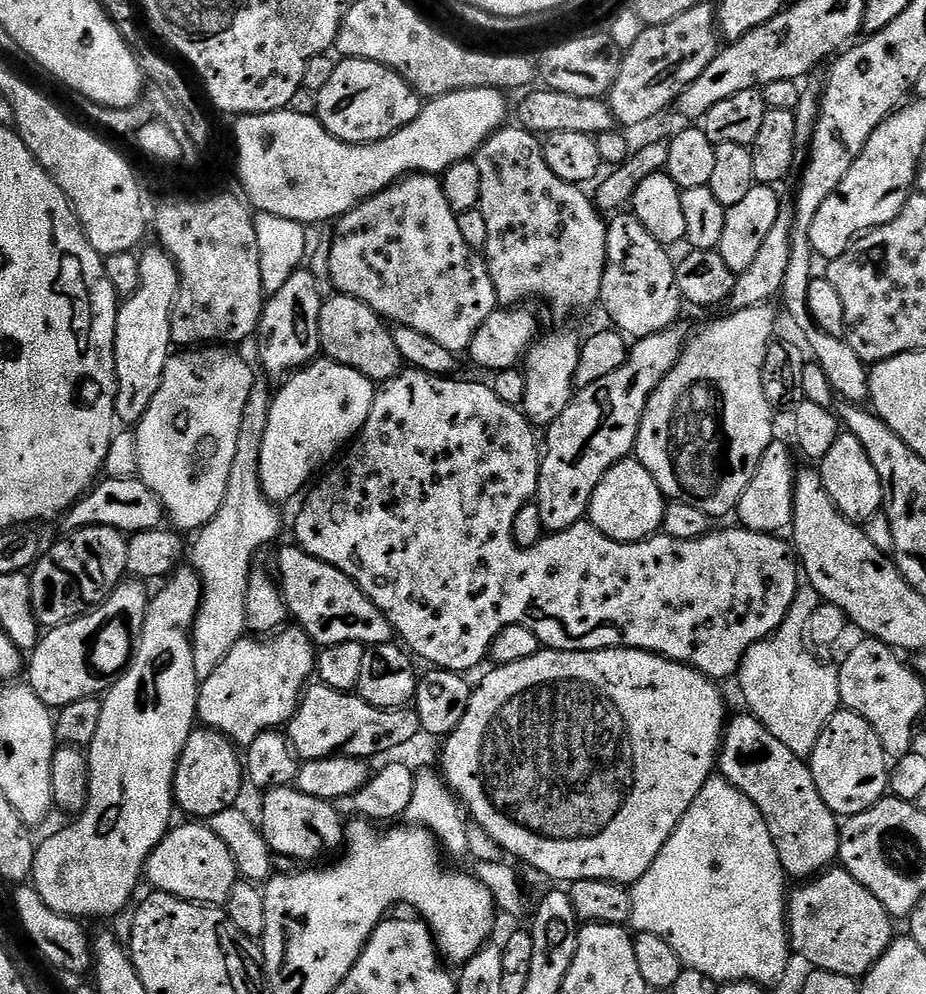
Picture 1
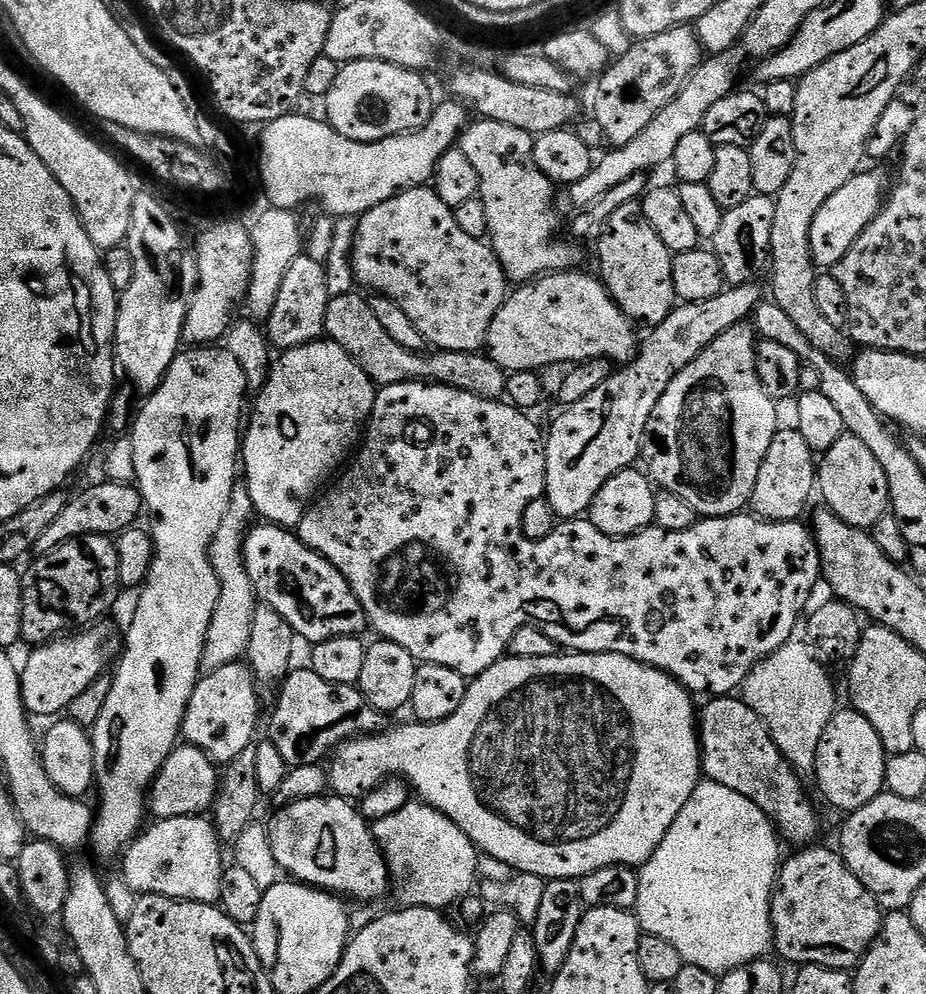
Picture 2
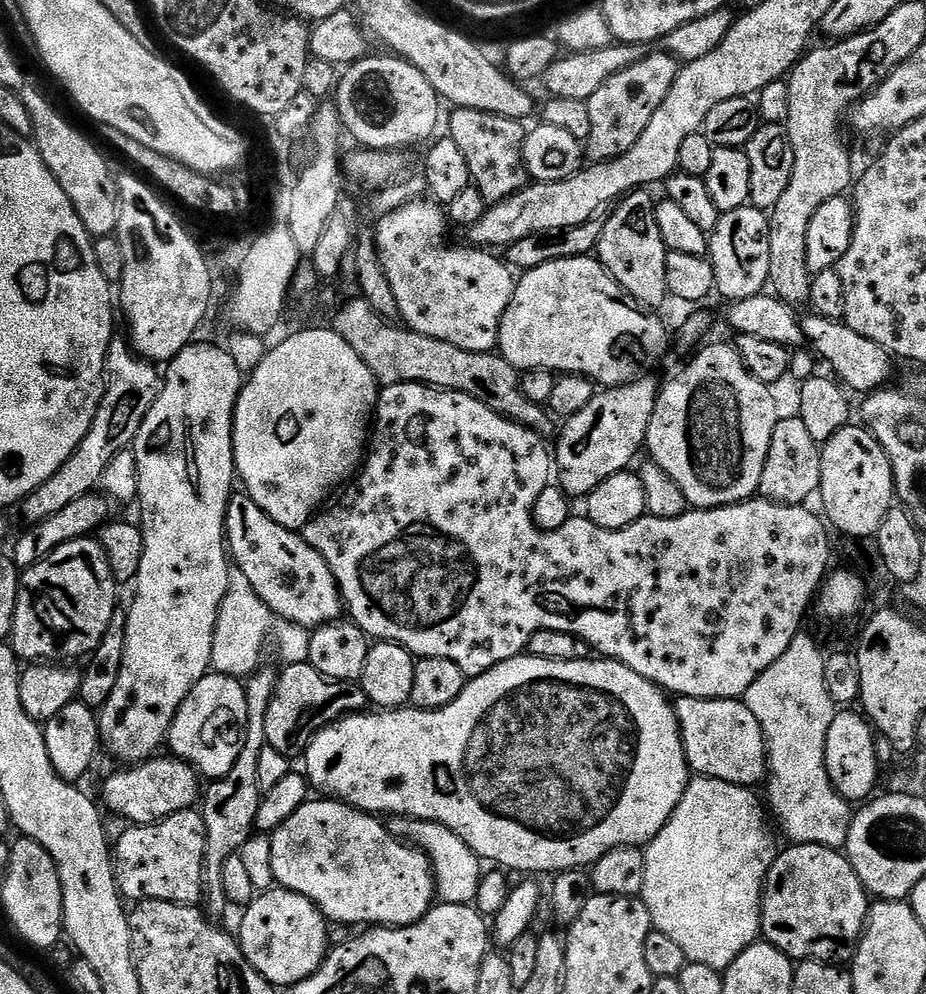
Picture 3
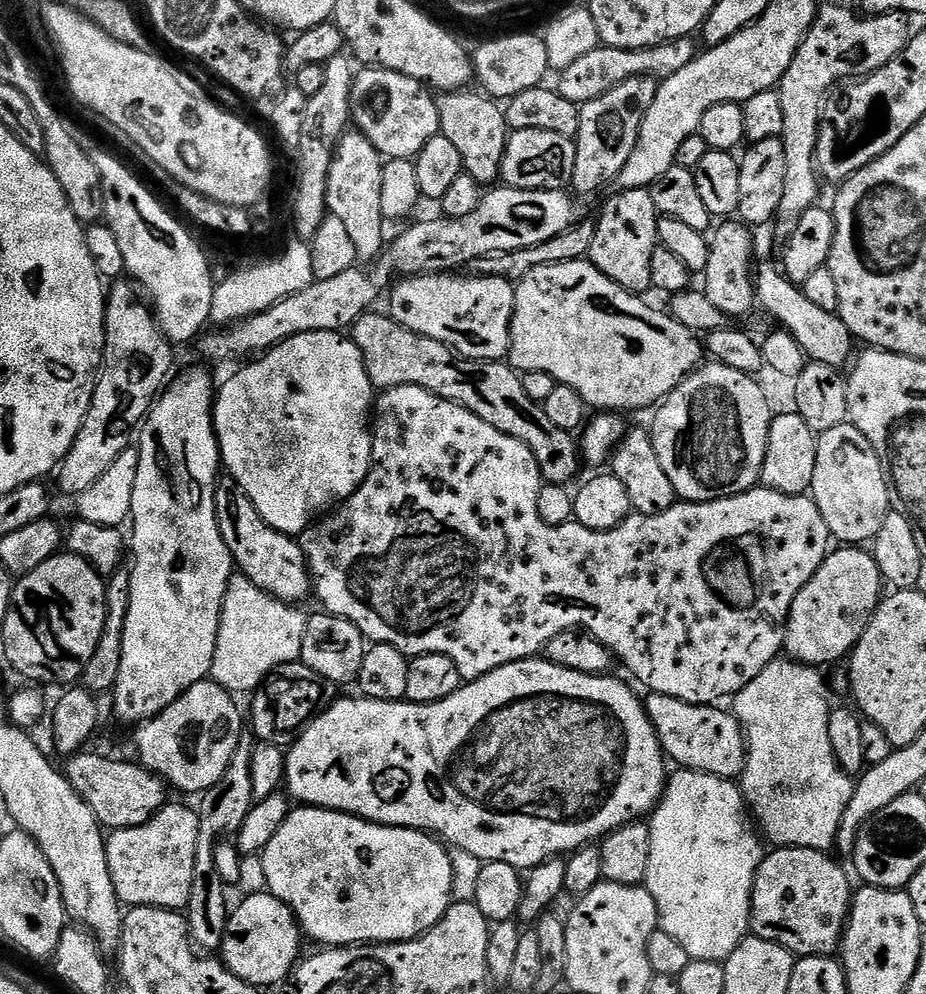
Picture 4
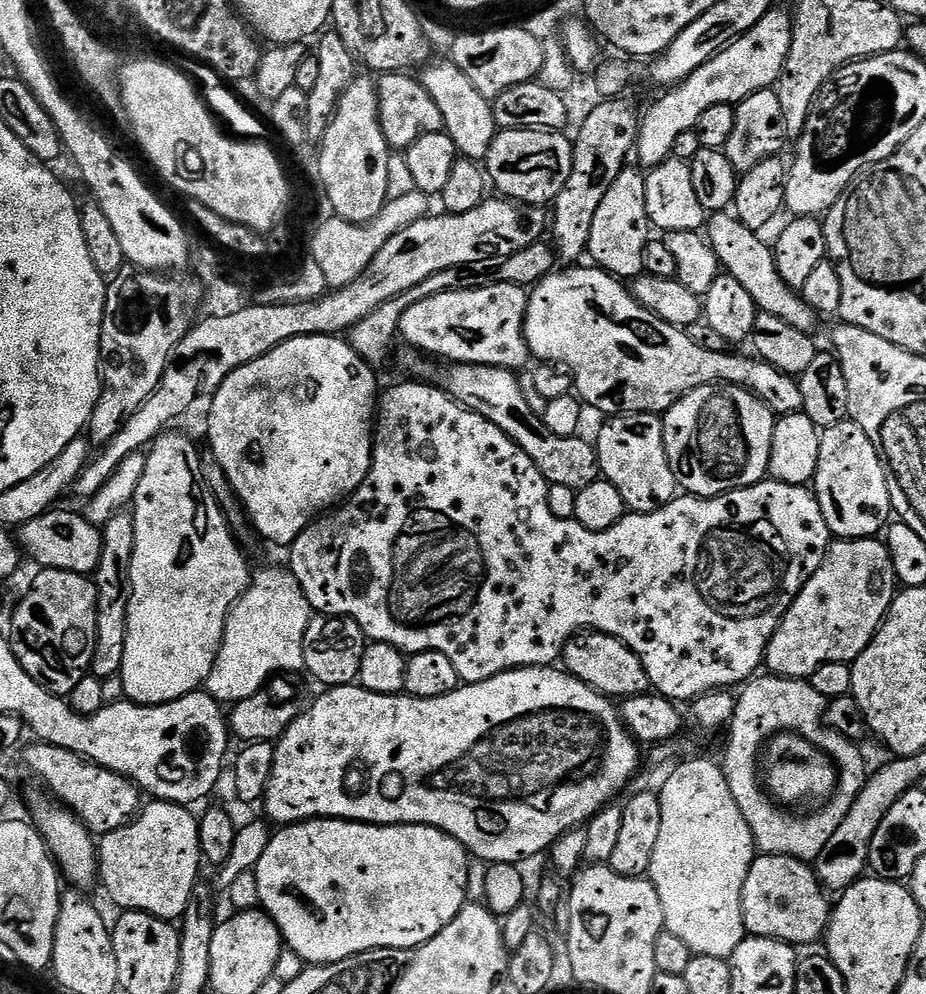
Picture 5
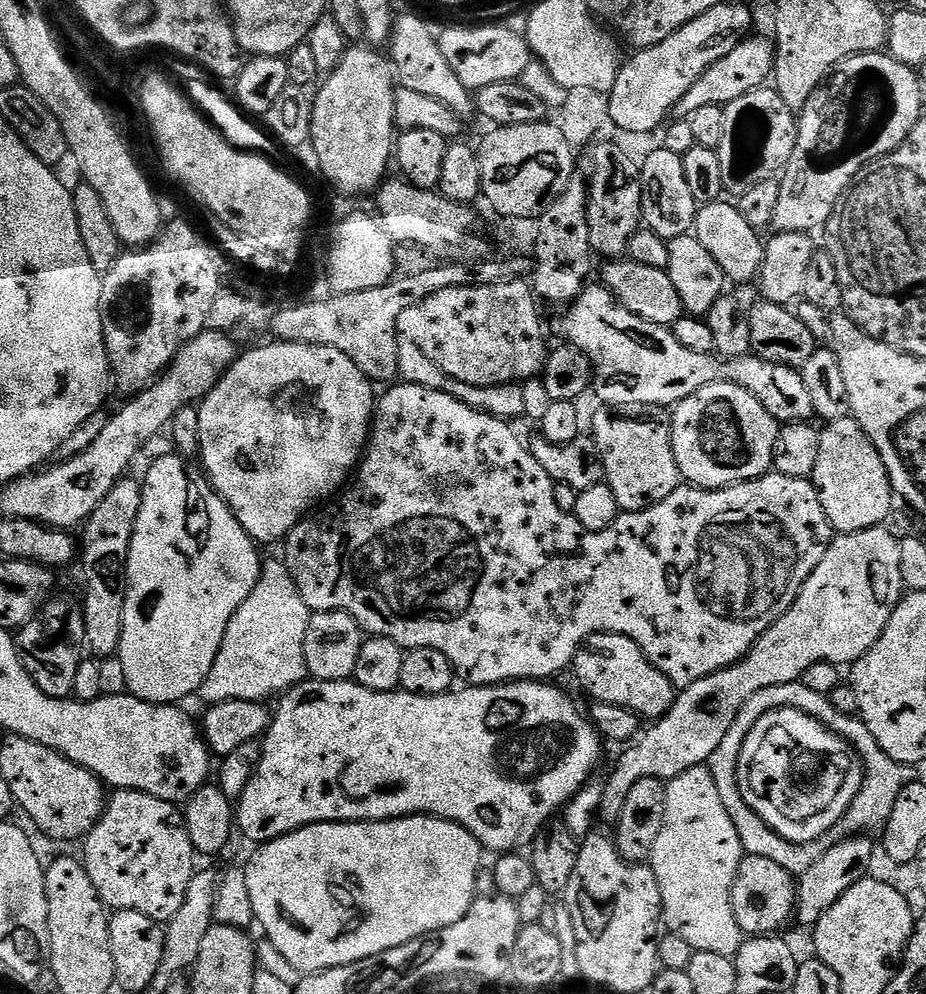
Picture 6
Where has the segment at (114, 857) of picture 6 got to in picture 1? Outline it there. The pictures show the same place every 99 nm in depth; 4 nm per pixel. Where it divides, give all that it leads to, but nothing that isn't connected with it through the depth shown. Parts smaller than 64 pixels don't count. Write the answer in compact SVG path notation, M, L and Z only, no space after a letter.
M184 823L188 824L182 825L181 828L176 826L169 830L162 838L162 842L158 842L156 849L148 856L146 865L147 883L149 880L152 883L151 887L157 892L165 892L195 904L207 904L209 906L227 905L230 898L230 890L234 890L238 873L230 850L226 850L226 842L222 842L222 838L218 838L218 834L214 834L214 830L207 823Z

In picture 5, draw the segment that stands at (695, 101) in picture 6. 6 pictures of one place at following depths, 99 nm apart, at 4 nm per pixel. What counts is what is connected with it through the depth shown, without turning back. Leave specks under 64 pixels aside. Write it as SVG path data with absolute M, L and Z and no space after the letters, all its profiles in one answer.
M774 6L765 14L762 22L758 22L750 30L746 30L746 34L742 34L731 44L726 45L721 52L714 54L714 58L710 58L702 66L698 66L698 70L694 70L694 74L690 74L682 83L671 85L665 91L668 92L665 96L658 97L645 112L642 112L638 120L638 131L634 145L635 159L640 159L641 162L639 161L639 163L645 169L656 168L663 160L667 160L672 156L675 139L681 134L693 131L698 118L702 118L702 113L710 110L710 106L718 106L719 104L735 106L746 98L750 98L750 94L771 89L776 81L779 80L782 70L786 66L786 58L790 54L791 41L792 12L789 9L786 10L780 8L780 6Z

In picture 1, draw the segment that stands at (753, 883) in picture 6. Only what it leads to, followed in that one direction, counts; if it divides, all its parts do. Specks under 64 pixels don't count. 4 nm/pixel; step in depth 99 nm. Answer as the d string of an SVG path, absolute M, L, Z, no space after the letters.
M833 866L820 873L811 882L804 882L799 885L796 893L791 893L788 900L788 934L790 937L790 948L804 960L812 963L811 967L816 970L842 974L853 978L862 978L886 954L886 950L891 946L894 933L892 924L894 917L854 878L843 868L843 866Z

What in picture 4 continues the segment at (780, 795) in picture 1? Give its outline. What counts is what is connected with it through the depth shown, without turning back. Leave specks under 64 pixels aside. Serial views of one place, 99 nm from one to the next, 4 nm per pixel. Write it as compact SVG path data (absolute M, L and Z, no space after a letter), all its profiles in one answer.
M657 692L651 693L644 700L644 709L647 710L652 720L660 745L664 747L664 755L673 765L676 763L676 766L689 772L705 772L723 780L735 781L744 772L744 763L748 757L748 744L744 740L744 728L736 720L735 715L728 710L723 712L720 708L723 707L682 702L678 698L670 698L666 694Z

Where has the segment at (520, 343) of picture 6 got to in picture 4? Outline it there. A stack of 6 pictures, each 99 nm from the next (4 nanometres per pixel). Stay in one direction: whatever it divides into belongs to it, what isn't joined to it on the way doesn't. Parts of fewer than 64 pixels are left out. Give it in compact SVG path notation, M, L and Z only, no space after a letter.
M471 274L405 276L395 281L390 295L390 315L406 330L434 338L466 358L503 361L507 357L516 301L513 281Z

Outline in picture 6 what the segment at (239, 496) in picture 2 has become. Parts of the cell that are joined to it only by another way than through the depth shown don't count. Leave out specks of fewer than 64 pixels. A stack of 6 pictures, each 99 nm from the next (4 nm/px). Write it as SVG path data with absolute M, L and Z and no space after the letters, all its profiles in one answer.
M265 559L260 565L260 577L246 602L230 618L230 626L226 626L226 638L222 638L222 646L218 650L218 658L214 658L214 666L202 682L198 693L199 699L205 700L205 705L221 704L227 700L258 700L267 701L267 696L273 698L301 684L308 676L306 666L306 626L310 622L312 612L306 602L300 597L298 586L290 574L287 563L283 559Z

